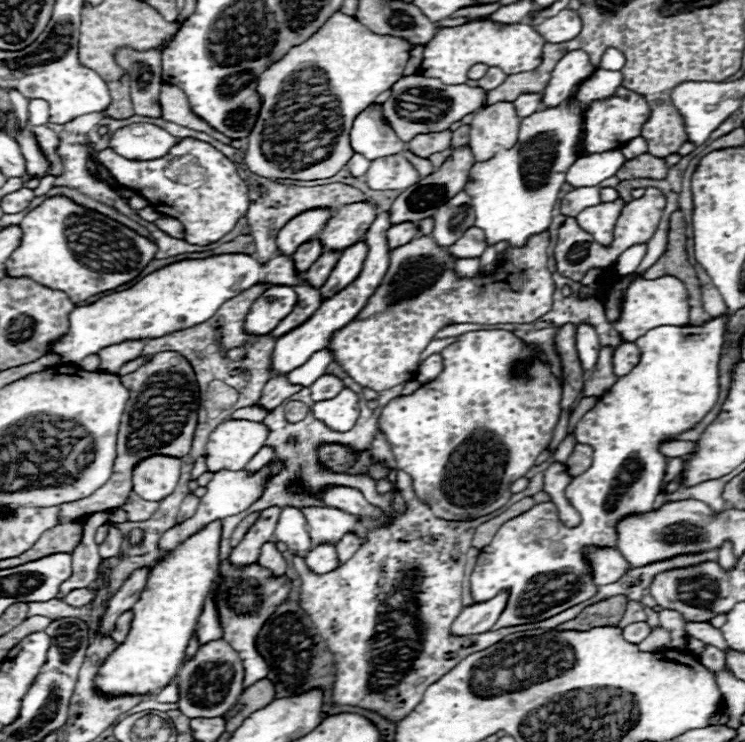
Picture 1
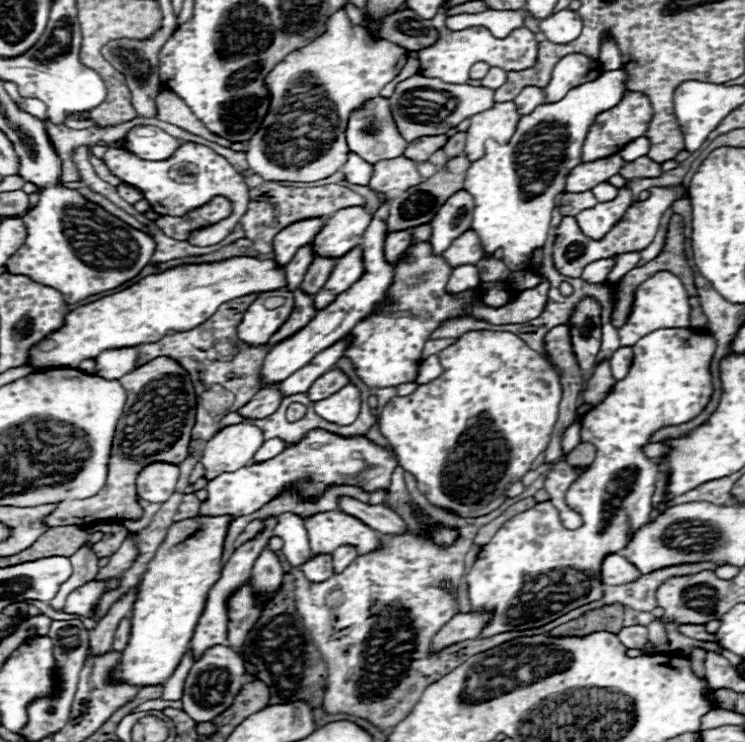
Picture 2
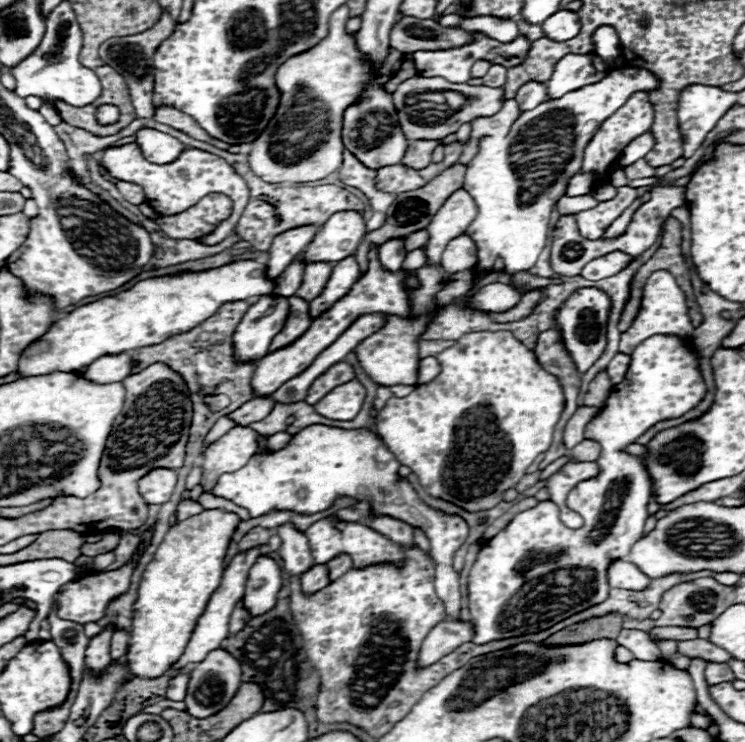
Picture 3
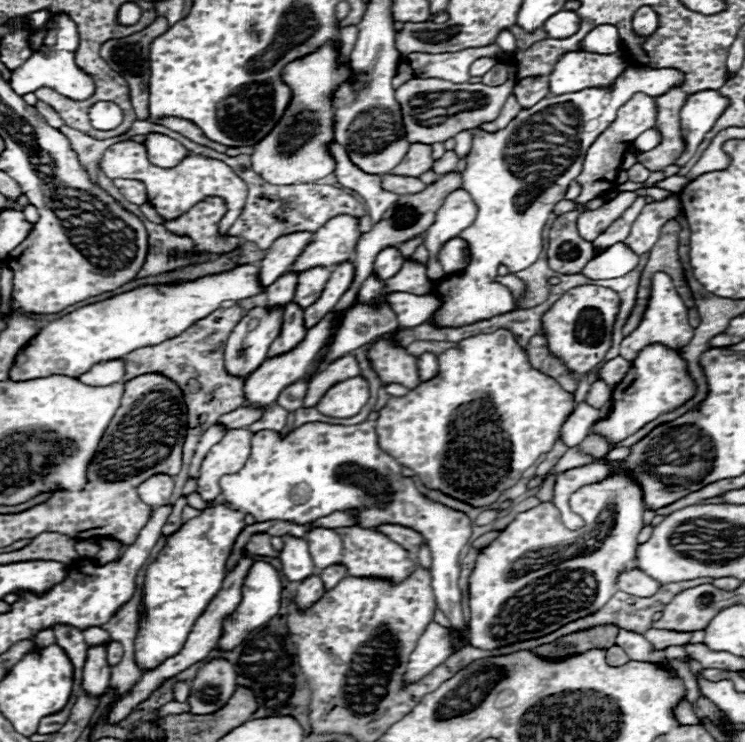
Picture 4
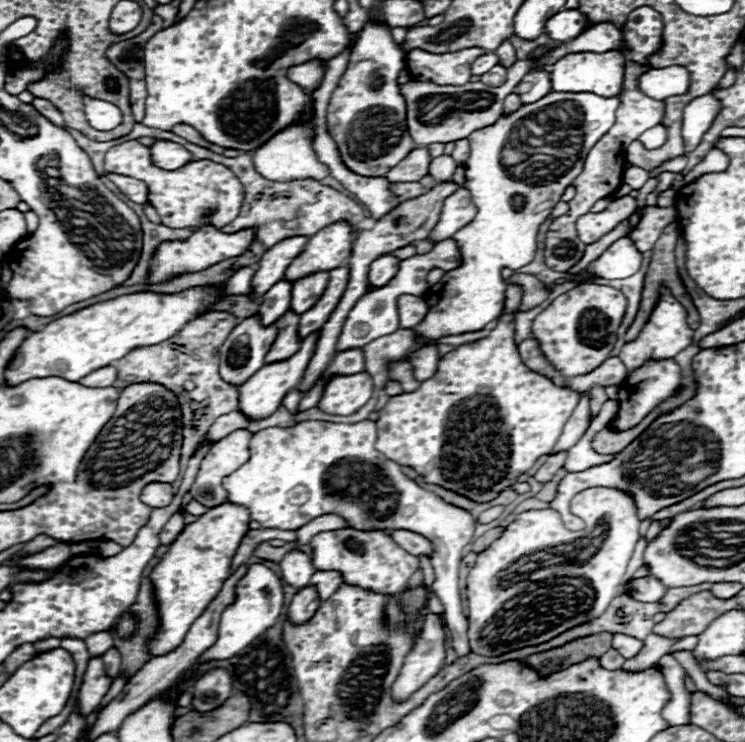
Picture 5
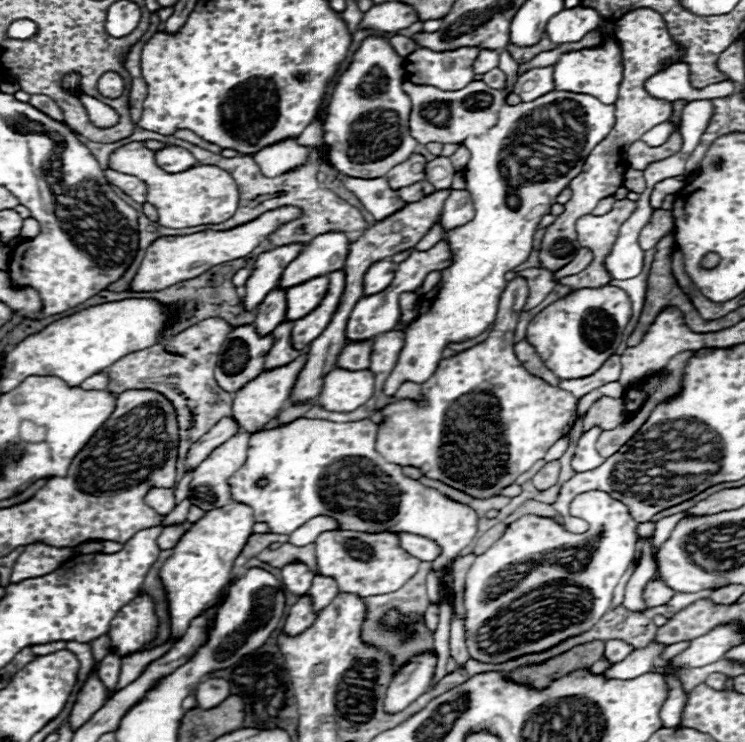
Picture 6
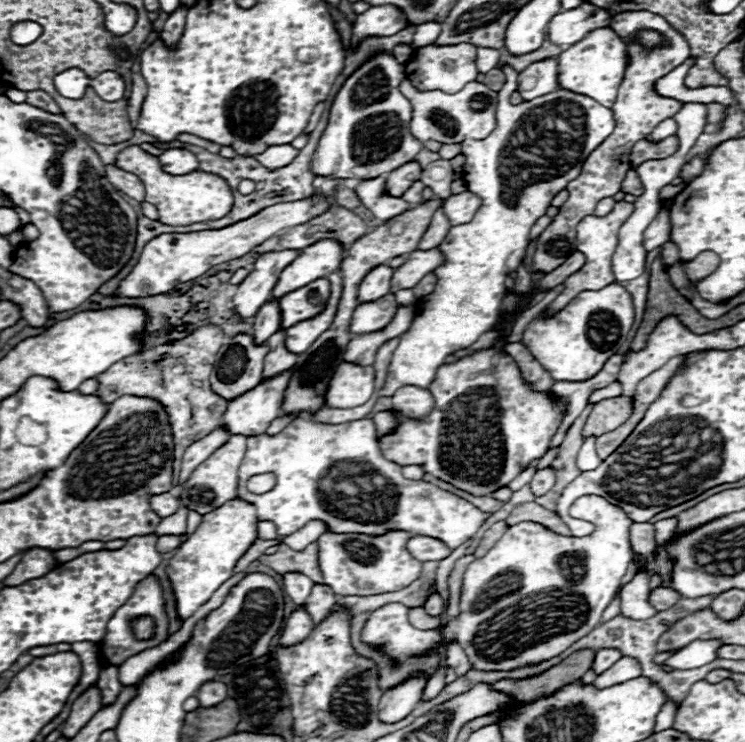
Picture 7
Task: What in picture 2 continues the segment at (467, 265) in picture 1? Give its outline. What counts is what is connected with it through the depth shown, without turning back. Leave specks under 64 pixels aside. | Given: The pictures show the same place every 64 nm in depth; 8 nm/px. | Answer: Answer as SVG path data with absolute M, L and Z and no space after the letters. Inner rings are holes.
M462 264L462 266L452 270L452 276L450 276L446 290L448 292L462 292L462 290L468 290L468 288L478 286L478 284L480 284L478 268L472 264Z

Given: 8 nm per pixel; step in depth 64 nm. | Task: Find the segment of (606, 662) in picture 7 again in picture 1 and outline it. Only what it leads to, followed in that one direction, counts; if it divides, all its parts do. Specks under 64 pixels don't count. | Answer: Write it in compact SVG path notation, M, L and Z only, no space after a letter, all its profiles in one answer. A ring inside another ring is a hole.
M632 622L624 628L624 638L628 642L642 642L650 634L650 630L652 628L648 626L648 622Z

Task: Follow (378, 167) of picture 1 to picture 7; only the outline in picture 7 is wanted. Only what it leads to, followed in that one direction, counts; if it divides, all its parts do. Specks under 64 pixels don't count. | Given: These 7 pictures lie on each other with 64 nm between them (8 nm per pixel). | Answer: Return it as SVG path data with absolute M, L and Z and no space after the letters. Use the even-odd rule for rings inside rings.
M418 180L418 182L414 182L414 184L402 194L402 198L404 198L406 202L410 202L410 204L422 202L422 190L424 190L424 184Z

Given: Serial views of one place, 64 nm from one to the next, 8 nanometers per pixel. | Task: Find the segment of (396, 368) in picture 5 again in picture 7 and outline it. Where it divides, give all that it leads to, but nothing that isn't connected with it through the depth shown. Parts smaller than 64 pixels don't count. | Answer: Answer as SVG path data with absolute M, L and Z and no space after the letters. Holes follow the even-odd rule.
M406 386L406 388L400 388L392 396L392 404L394 404L394 408L402 410L404 414L408 414L412 418L422 418L430 412L430 408L434 408L434 398L430 396L428 390Z

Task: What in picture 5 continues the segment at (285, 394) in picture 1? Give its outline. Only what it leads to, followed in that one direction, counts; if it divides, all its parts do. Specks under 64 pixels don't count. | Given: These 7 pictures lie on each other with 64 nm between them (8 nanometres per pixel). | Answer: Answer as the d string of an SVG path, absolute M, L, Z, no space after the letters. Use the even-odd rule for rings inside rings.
M234 410L234 412L226 414L226 416L220 416L220 418L210 426L208 436L210 436L214 442L218 442L218 440L222 440L224 436L228 436L228 434L234 432L234 430L248 428L248 424L250 424L250 418L246 418L242 412Z

